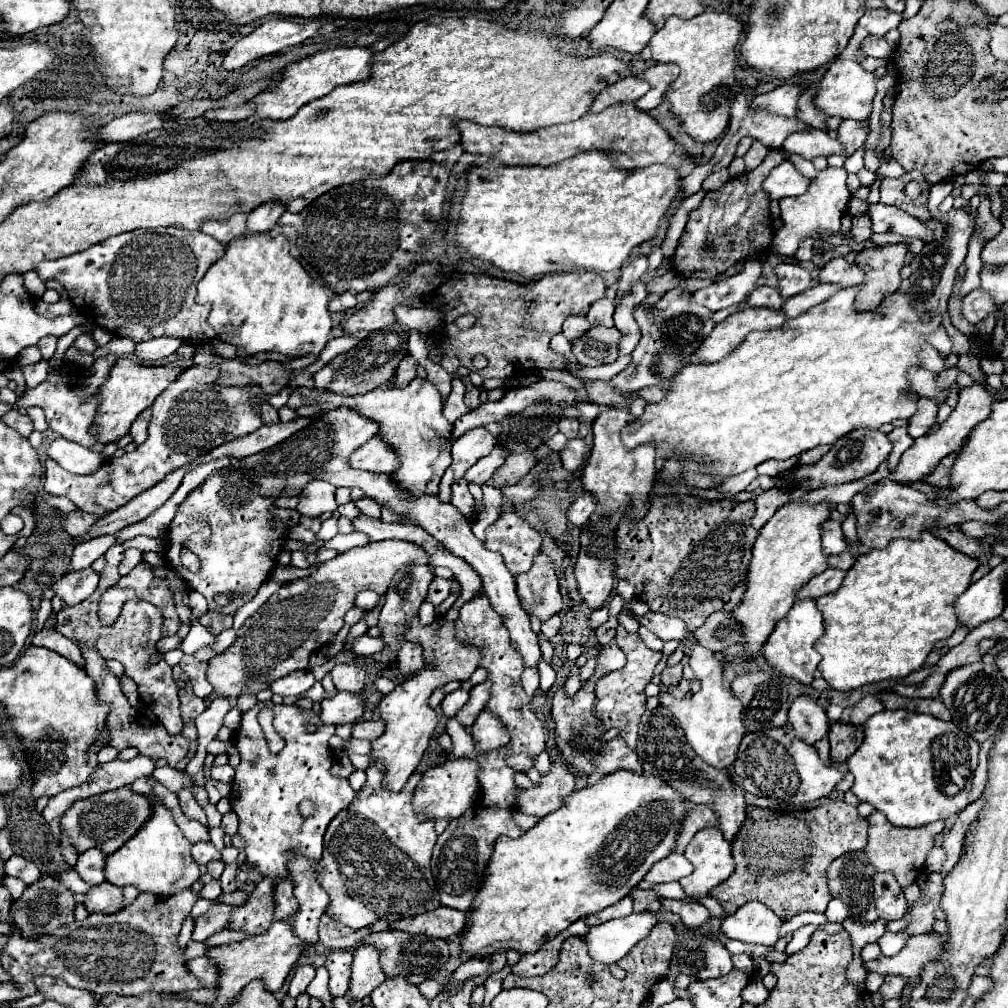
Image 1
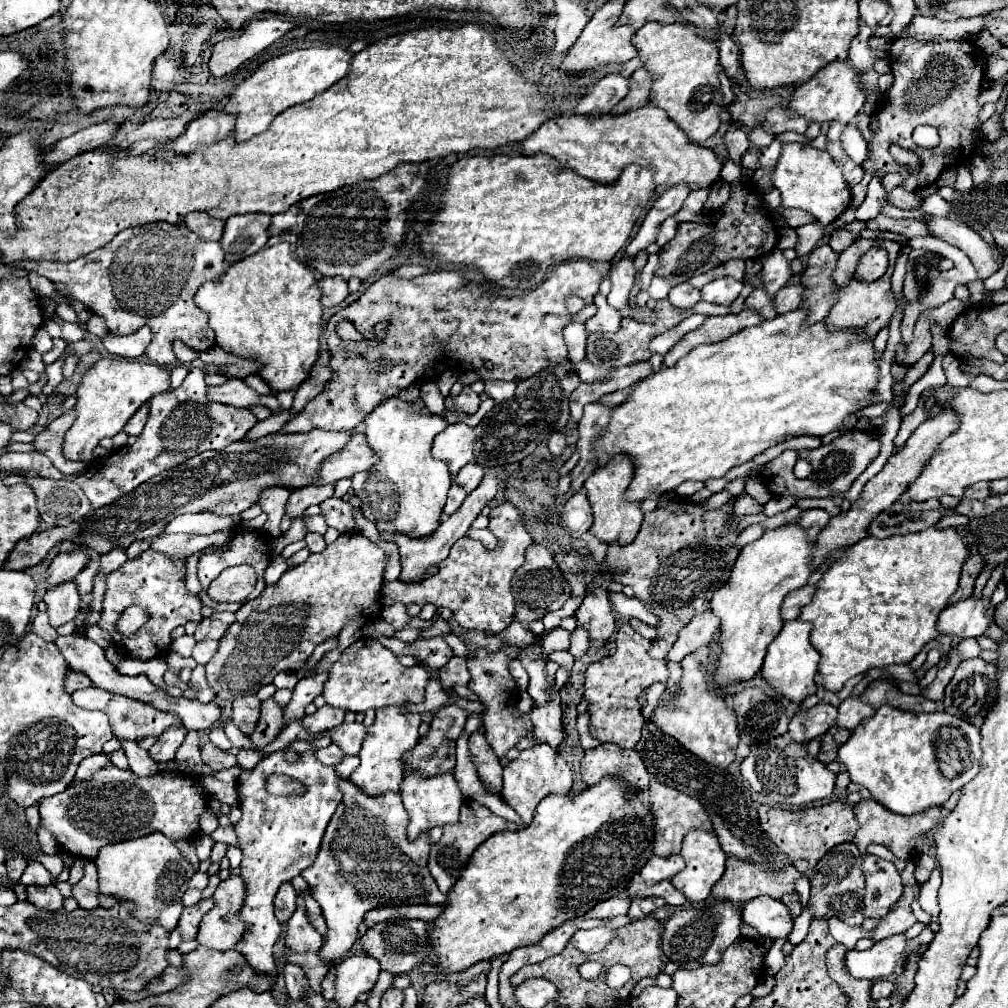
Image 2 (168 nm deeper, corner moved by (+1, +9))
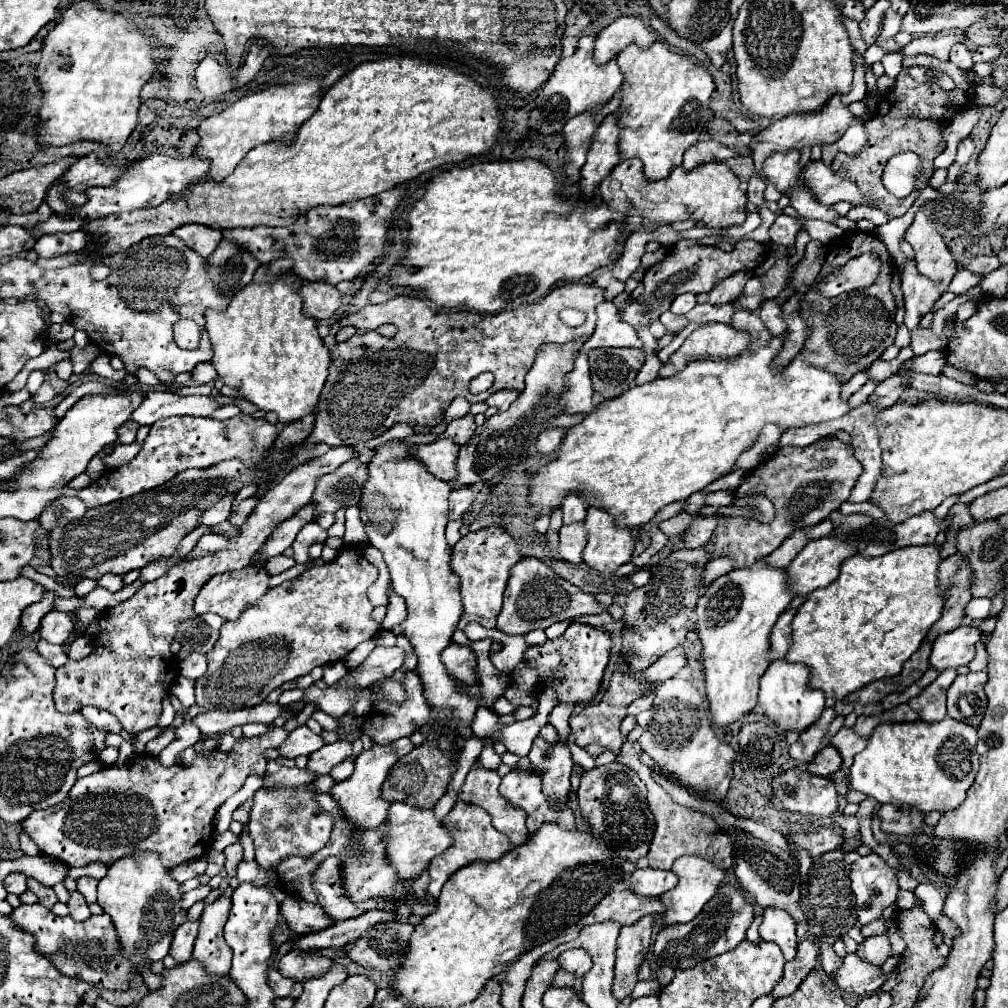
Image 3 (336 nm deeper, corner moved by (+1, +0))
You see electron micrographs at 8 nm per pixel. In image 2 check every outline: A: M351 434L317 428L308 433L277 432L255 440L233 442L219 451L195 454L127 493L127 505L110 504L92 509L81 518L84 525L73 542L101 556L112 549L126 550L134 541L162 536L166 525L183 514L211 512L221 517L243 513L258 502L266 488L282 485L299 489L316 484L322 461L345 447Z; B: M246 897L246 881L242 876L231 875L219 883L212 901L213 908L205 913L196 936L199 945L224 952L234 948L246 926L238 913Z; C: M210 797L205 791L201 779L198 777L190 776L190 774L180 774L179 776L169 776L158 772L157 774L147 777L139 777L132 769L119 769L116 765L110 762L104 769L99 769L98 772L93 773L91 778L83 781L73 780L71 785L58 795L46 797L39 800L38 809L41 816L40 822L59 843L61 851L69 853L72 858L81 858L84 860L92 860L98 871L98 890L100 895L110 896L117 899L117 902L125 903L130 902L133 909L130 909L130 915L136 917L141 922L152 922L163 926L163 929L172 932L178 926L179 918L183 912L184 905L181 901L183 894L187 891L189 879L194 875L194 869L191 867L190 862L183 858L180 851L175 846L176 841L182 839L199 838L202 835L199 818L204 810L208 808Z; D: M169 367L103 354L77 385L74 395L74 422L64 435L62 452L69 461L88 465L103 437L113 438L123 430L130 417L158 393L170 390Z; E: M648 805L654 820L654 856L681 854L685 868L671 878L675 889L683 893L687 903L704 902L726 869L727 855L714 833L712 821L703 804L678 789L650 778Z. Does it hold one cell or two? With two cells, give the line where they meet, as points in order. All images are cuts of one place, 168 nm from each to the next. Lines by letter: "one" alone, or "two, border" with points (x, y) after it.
A: one
B: one
C: two, border (174, 842), (162, 832), (151, 832), (144, 836), (106, 844), (98, 851), (93, 861)
D: one
E: two, border (713, 833), (698, 828), (691, 830), (681, 841), (680, 853)

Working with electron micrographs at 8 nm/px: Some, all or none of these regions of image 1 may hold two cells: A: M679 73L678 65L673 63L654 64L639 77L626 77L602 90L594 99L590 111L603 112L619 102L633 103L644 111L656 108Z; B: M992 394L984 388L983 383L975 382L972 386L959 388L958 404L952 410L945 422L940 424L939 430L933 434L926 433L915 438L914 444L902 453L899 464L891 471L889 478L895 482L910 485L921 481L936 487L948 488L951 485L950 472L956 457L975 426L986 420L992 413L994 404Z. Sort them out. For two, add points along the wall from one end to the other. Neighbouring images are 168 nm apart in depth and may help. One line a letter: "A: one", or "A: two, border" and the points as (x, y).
A: two, border (639, 76), (649, 85), (649, 88), (633, 103)
B: two, border (958, 451), (948, 453), (923, 479)

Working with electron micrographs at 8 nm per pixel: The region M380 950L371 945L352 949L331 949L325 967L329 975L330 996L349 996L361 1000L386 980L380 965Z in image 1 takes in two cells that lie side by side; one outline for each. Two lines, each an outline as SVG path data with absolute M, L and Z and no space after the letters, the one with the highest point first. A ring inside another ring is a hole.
M358 945L353 950L353 962L349 982L350 999L361 1000L386 980L380 965L380 950L371 945Z
M331 949L327 953L325 967L329 975L330 996L348 996L353 962L352 949Z

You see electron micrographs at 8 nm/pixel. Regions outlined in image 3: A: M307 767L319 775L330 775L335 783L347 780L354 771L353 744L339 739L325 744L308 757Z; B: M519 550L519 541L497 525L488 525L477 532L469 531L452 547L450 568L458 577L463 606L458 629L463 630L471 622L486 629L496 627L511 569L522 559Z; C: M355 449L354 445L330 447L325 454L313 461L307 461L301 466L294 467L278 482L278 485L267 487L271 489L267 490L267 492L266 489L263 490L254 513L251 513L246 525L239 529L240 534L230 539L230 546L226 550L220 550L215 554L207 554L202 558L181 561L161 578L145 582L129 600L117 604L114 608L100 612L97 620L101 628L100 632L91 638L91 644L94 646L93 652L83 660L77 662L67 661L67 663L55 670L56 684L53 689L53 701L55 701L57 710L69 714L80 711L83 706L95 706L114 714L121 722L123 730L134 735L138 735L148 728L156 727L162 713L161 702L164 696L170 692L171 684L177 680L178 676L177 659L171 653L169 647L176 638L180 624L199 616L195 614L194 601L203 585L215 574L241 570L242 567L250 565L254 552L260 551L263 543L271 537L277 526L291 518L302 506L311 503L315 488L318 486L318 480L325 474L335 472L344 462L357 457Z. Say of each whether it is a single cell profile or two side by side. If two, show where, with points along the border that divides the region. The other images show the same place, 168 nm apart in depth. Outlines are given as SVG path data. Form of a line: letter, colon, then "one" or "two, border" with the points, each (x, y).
A: two, border (353, 758), (347, 758), (337, 763), (328, 772), (329, 774)
B: one
C: one

